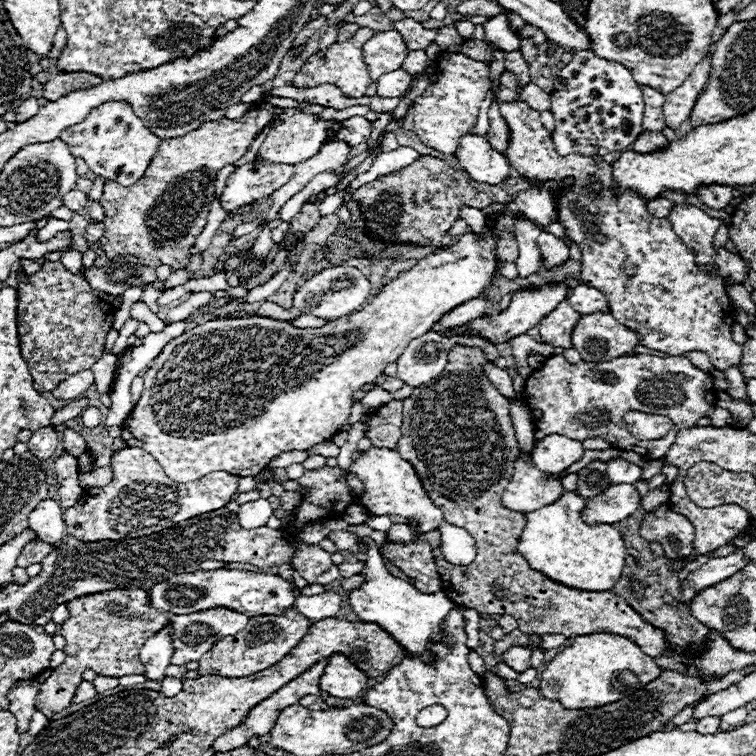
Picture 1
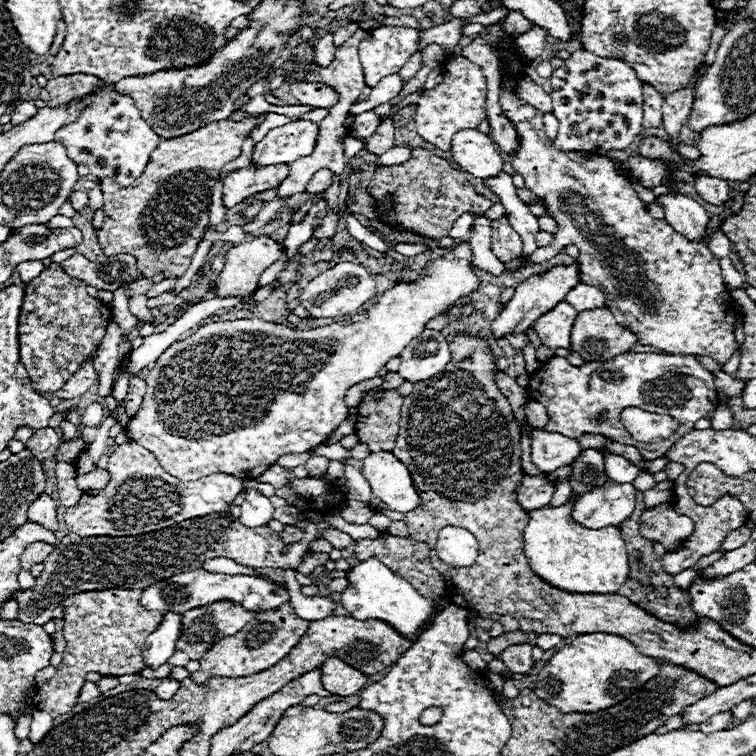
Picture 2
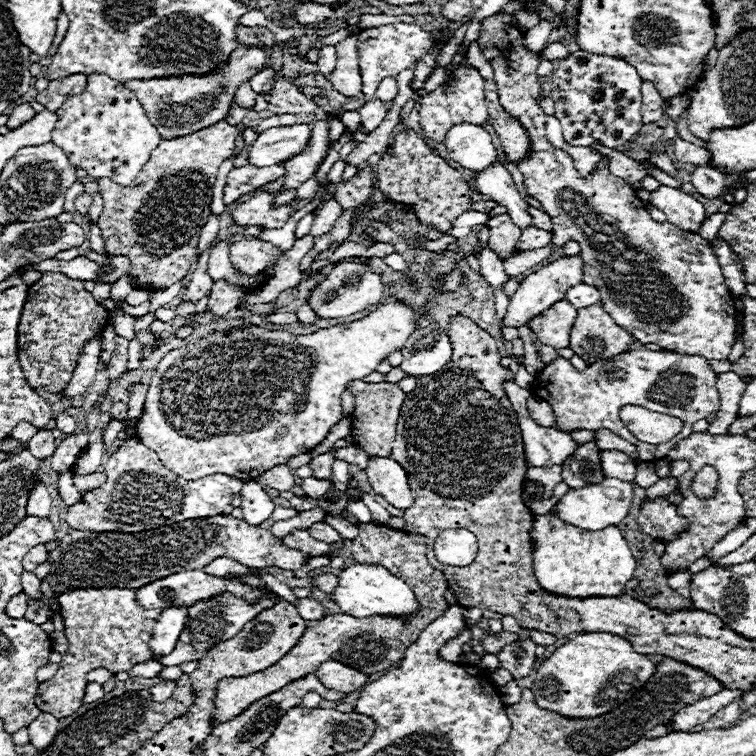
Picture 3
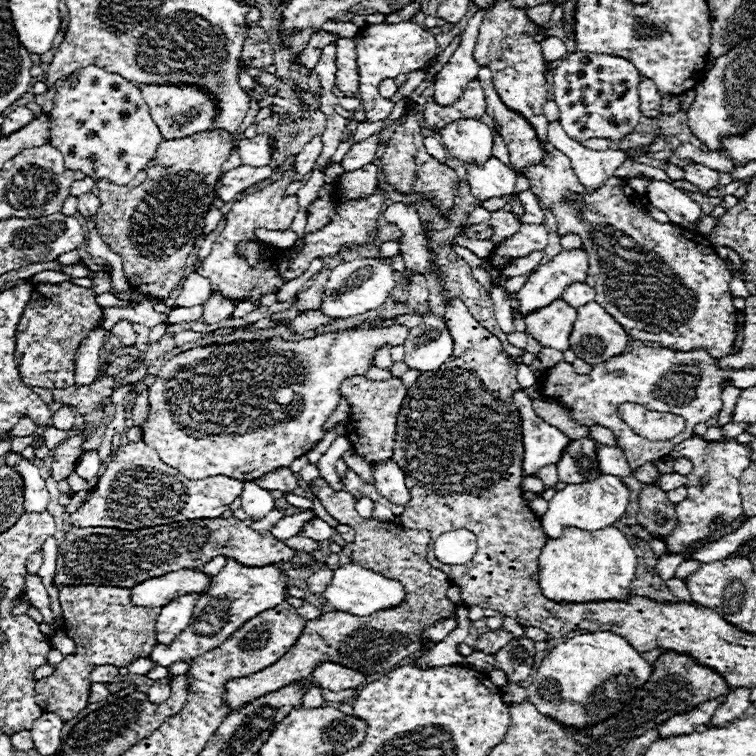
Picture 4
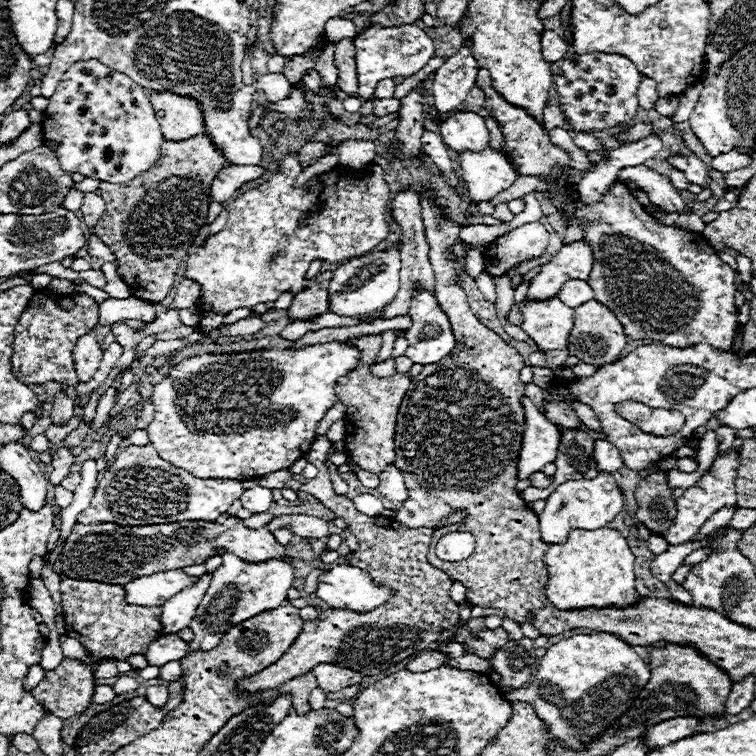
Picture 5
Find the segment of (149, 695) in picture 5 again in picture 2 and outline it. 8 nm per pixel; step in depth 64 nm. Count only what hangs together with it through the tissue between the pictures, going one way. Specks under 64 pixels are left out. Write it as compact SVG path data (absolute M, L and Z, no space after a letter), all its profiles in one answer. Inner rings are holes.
M162 678L160 684L158 684L158 688L156 688L154 692L156 692L156 696L158 696L160 700L168 700L168 698L172 698L172 696L176 694L178 688L180 688L180 682L178 682L178 680Z

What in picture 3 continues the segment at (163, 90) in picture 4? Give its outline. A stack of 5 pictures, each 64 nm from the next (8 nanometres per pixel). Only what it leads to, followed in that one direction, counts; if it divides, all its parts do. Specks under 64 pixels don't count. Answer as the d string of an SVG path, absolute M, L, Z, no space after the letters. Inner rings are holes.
M240 44L228 64L216 70L208 78L154 78L154 80L128 80L124 82L130 90L136 90L142 106L146 106L146 114L152 124L160 130L162 138L180 138L202 128L208 128L222 118L226 118L228 108L234 100L234 94L242 82L248 82L254 74L264 68L264 52L256 48L246 48Z

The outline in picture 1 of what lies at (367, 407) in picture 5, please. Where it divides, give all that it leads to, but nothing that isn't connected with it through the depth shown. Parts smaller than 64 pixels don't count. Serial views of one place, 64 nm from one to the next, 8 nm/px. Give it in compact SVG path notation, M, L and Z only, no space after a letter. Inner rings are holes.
M390 400L388 404L368 412L364 434L366 434L366 438L372 440L372 446L376 446L376 448L394 448L402 434L400 428L402 428L402 400Z

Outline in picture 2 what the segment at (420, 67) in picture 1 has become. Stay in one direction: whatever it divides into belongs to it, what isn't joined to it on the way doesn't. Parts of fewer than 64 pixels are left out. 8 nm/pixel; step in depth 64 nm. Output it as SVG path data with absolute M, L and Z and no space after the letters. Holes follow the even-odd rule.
M420 52L412 55L410 60L402 67L402 70L398 73L401 77L403 84L410 80L416 72L419 70L422 63L422 56Z

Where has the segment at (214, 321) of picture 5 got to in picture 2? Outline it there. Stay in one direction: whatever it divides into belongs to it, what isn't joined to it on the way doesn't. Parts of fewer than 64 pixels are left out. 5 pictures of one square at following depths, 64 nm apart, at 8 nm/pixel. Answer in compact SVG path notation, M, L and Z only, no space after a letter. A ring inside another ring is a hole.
M268 236L242 242L228 250L226 266L212 288L218 298L248 296L258 288L260 274L280 258L280 246Z

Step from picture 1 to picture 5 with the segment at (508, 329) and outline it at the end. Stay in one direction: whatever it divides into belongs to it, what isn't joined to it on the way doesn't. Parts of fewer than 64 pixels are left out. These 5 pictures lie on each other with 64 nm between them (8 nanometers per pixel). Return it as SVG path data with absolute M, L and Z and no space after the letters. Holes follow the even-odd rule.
M582 238L578 242L564 244L560 252L542 266L542 272L534 276L528 288L528 300L540 300L540 298L552 298L560 292L560 286L568 278L580 278L588 280L588 274L592 272L592 248L590 244Z

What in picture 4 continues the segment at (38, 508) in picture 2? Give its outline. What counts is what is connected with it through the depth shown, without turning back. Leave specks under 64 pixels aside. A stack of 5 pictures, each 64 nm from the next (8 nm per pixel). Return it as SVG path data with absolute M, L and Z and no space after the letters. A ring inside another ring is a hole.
M8 454L6 464L14 468L24 480L24 508L28 512L46 510L50 494L46 490L44 478L40 476L40 470L32 462L28 462L22 454Z

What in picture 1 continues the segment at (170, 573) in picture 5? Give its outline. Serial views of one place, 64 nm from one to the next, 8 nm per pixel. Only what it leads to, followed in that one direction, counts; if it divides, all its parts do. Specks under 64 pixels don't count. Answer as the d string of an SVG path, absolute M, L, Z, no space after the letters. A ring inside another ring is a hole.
M196 570L192 574L176 574L170 580L148 588L148 604L172 614L228 606L230 610L240 610L252 618L260 614L282 614L282 610L294 606L294 594L288 580L272 574L256 574L248 570Z

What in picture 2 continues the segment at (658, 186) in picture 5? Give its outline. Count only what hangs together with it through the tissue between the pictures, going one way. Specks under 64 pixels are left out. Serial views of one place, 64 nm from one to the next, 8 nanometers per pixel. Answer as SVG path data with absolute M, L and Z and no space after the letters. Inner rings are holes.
M662 194L662 196L656 196L654 202L664 208L666 222L672 228L680 230L680 234L696 240L704 238L708 214L698 202L694 202L684 194Z

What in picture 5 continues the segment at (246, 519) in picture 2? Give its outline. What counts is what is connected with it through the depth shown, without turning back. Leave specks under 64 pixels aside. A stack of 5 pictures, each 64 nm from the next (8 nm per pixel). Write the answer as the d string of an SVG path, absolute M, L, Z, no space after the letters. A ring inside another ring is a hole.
M254 486L250 490L244 490L240 500L242 500L242 506L246 510L250 510L252 514L266 512L270 508L270 504L272 504L272 490L264 488L264 486Z

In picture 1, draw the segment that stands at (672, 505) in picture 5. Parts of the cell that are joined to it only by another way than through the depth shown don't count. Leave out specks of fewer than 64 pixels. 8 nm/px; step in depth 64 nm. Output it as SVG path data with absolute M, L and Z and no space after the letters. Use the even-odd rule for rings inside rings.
M658 506L644 514L640 534L648 542L660 542L666 558L686 558L692 554L694 526L688 518L672 512L668 506Z

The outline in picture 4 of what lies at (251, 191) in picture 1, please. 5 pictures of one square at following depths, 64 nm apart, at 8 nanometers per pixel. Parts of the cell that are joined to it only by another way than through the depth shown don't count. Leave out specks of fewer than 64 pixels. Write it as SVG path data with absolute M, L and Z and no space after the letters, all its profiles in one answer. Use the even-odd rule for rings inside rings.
M238 166L226 174L222 174L216 182L216 196L222 200L222 202L232 202L234 196L242 190L246 190L248 186L272 176L274 168L272 166Z

